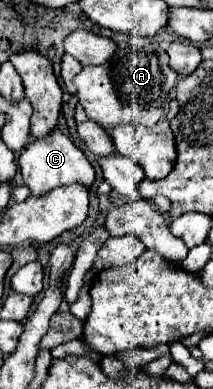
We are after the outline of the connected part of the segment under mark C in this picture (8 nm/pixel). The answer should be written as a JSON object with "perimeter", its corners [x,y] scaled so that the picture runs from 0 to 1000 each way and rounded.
{"perimeter":[[[272,332],[235,352],[122,373],[94,393],[85,424],[94,424],[113,476],[141,486],[141,501],[160,501],[160,506],[216,501],[244,486],[291,481],[291,476],[376,470],[385,481],[413,486],[441,470],[441,429],[423,424],[404,398],[310,347],[291,347]]]}

